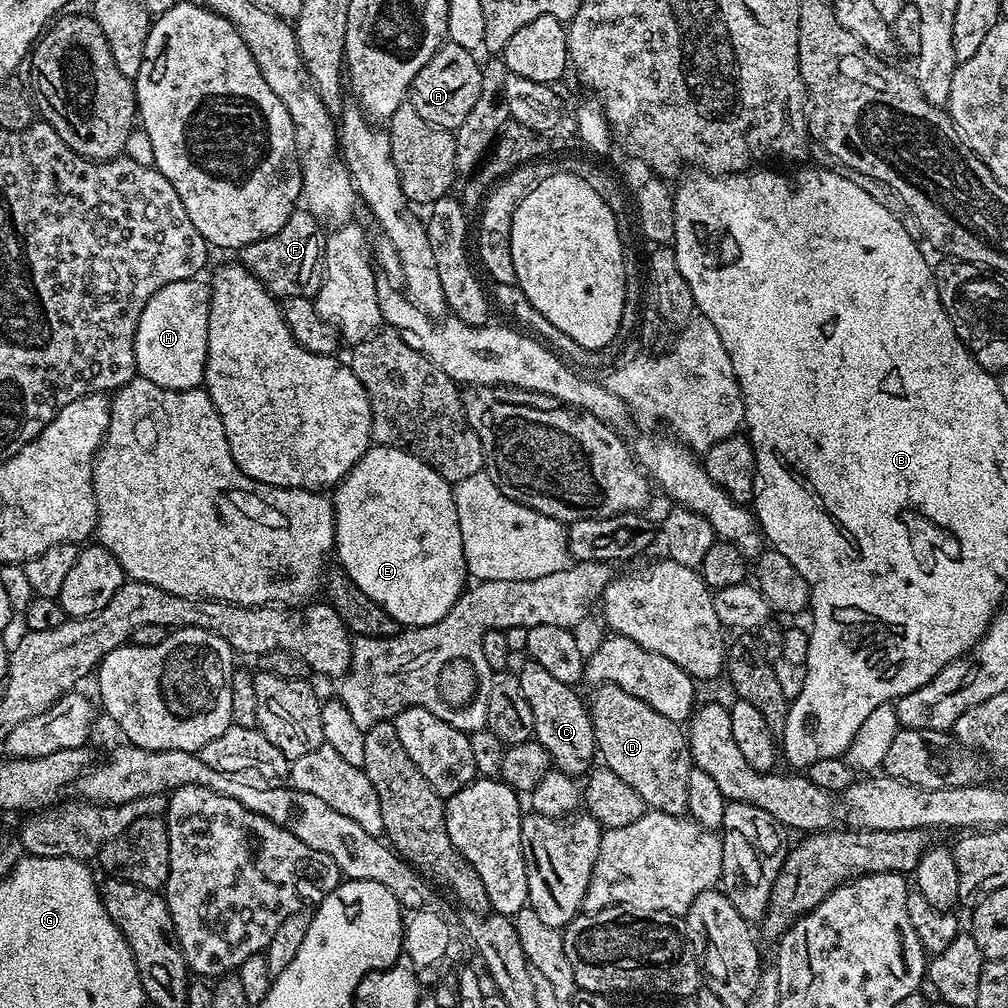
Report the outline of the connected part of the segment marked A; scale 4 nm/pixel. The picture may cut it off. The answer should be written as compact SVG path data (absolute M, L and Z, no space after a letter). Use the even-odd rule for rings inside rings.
M445 42L439 50L418 70L410 89L410 103L426 122L439 128L455 130L466 122L466 114L474 110L474 102L478 102L478 94L482 86L480 73L481 61L470 50L462 46Z

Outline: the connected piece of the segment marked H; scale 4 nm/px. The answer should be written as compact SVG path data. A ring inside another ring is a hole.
M193 278L162 286L162 290L146 302L146 310L142 310L142 318L138 318L134 338L136 370L139 376L154 382L154 386L181 392L199 388L204 383L212 289L202 281Z

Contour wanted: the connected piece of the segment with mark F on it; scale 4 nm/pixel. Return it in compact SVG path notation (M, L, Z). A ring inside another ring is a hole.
M300 206L286 218L286 226L258 242L239 249L238 260L263 282L277 298L286 296L315 297L324 277L324 242L322 226L307 208Z

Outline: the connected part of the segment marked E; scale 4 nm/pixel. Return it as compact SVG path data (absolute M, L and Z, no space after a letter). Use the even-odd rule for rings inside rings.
M372 446L369 447L367 454L344 475L343 480L335 485L335 492L336 496L331 497L332 508L336 512L334 556L340 559L337 560L339 567L343 568L344 573L355 582L358 590L362 590L362 594L366 594L366 598L374 598L374 602L378 602L378 606L382 606L382 610L386 610L386 614L390 614L390 618L397 620L401 626L421 628L446 618L446 614L456 605L460 595L466 591L464 580L469 579L464 547L462 546L462 530L458 526L458 510L454 502L453 485L449 481L442 479L433 468L426 466L426 462L422 462L414 454L410 454L408 450Z

